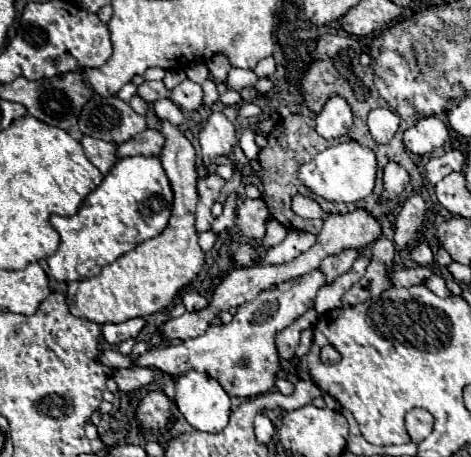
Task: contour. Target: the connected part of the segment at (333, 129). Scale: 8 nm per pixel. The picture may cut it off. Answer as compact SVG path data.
M330 96L316 116L316 132L324 138L340 138L352 128L352 110L342 96Z

